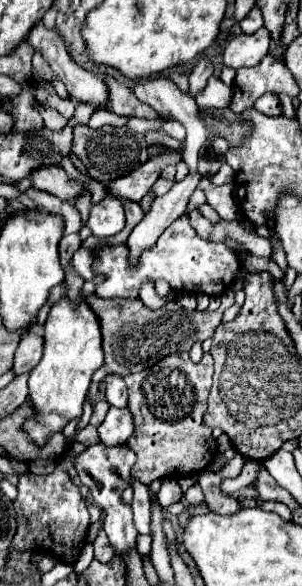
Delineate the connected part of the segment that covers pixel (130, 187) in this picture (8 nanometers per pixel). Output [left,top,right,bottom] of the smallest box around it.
[108,149,182,201]

